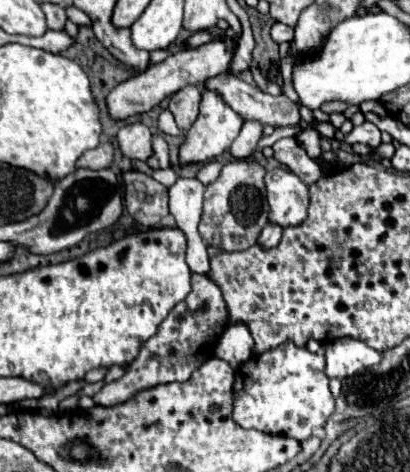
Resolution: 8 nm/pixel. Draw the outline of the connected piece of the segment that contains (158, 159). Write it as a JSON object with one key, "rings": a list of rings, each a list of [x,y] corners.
{"rings":[[[152,136],[152,144],[154,144],[154,156],[150,156],[148,166],[150,168],[168,168],[170,166],[170,158],[168,158],[168,144],[162,136]]]}

